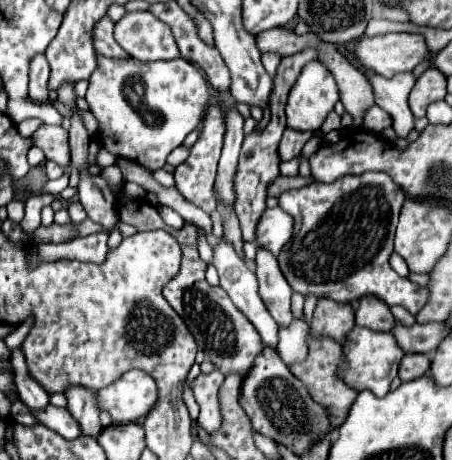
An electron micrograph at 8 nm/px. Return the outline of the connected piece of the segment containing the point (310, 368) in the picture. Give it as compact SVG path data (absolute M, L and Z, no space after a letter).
M307 337L307 343L309 343L309 357L303 361L303 363L295 363L291 365L291 373L295 373L295 377L299 377L309 393L313 395L313 399L321 405L325 405L329 409L329 415L331 415L331 425L333 429L337 429L345 419L347 419L347 413L355 401L355 397L359 395L357 389L351 389L341 377L339 377L339 365L343 361L343 349L339 343L335 343L333 339L329 337L321 337L321 339L315 339L315 337Z

